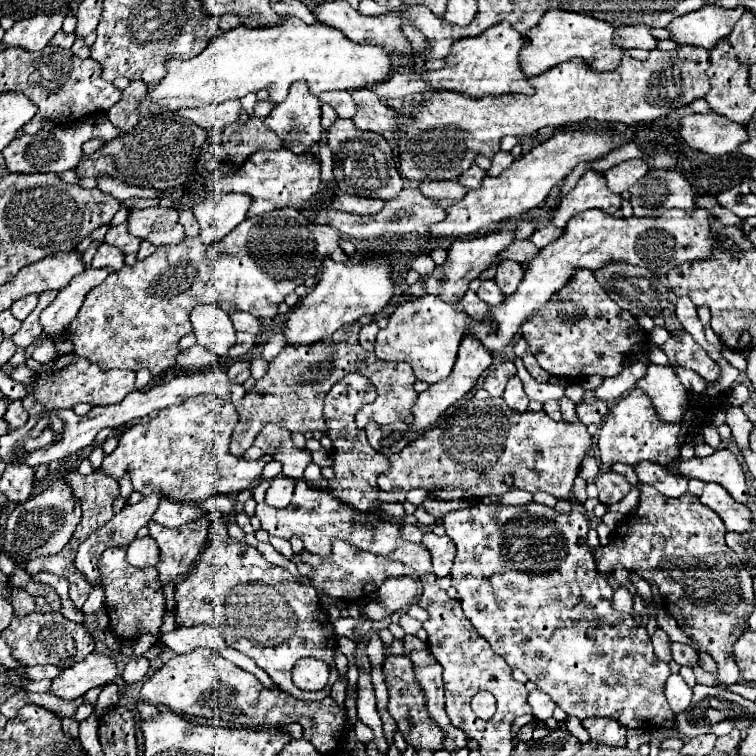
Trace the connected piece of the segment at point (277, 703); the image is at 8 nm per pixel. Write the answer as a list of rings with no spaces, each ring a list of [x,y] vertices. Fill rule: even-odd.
[[[196,648],[188,654],[180,654],[170,658],[158,672],[154,672],[154,676],[150,676],[144,684],[142,684],[142,698],[146,702],[152,702],[154,706],[166,706],[168,710],[176,712],[176,714],[188,714],[188,716],[206,716],[206,718],[214,718],[214,720],[224,720],[230,722],[232,726],[248,726],[248,728],[256,728],[256,726],[276,726],[276,724],[290,724],[290,722],[298,722],[304,726],[306,736],[314,730],[314,748],[322,754],[334,754],[334,750],[342,750],[342,726],[344,726],[344,710],[342,706],[338,706],[330,696],[324,698],[322,702],[302,702],[296,700],[294,696],[274,688],[274,690],[266,690],[254,674],[238,668],[236,664],[228,662],[226,658],[222,658],[218,652],[210,650],[210,648]]]

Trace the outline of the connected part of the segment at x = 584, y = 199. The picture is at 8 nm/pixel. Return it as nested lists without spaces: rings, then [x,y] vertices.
[[[586,170],[582,174],[582,178],[578,180],[576,188],[564,196],[564,200],[560,202],[560,206],[554,212],[554,226],[564,228],[566,222],[590,208],[602,208],[606,212],[614,212],[614,208],[618,208],[622,204],[622,198],[614,192],[608,192],[608,184],[604,180],[602,172],[596,170]]]

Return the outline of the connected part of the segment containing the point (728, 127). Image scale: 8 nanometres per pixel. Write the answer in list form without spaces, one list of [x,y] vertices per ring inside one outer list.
[[[690,114],[680,124],[680,134],[690,148],[706,154],[728,154],[740,148],[748,140],[748,132],[742,124],[736,124],[720,114]]]

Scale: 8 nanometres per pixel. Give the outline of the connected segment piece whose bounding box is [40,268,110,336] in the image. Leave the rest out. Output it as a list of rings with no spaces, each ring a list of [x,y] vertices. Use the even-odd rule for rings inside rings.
[[[86,268],[84,274],[74,276],[72,282],[58,292],[58,296],[54,298],[54,302],[46,310],[42,310],[40,324],[44,326],[44,332],[48,336],[64,334],[66,328],[68,328],[68,324],[76,318],[76,314],[78,314],[78,310],[82,306],[84,296],[94,286],[98,286],[108,274],[110,274],[108,268],[102,268],[102,270]]]

